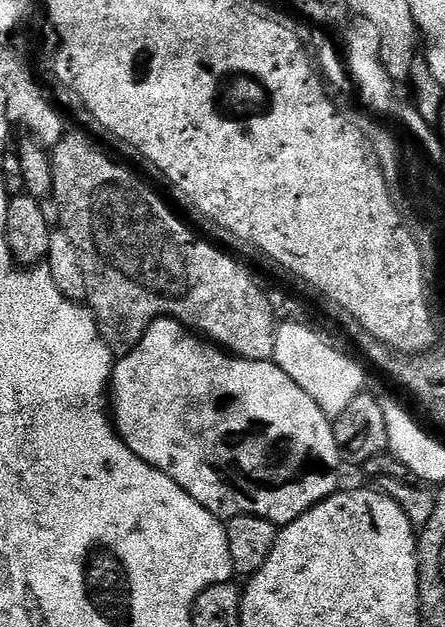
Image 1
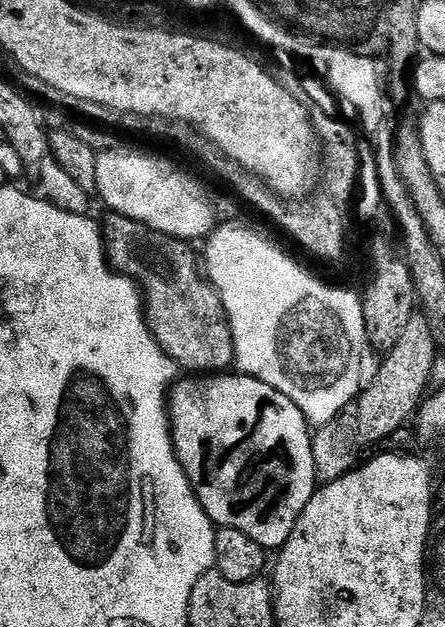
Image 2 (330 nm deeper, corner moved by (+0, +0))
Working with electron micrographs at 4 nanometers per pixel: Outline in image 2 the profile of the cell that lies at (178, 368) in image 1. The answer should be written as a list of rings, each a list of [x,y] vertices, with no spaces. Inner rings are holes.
[[[192,374],[187,377],[189,380],[180,378],[173,383],[170,389],[172,444],[176,447],[176,456],[184,468],[184,473],[188,475],[188,481],[192,484],[198,502],[206,510],[213,525],[242,530],[242,534],[246,534],[246,538],[254,538],[254,542],[258,542],[258,546],[262,546],[265,550],[272,550],[272,548],[279,550],[290,538],[302,510],[306,510],[306,502],[310,502],[310,498],[318,487],[316,471],[314,470],[314,454],[312,453],[313,433],[310,431],[310,425],[302,414],[302,410],[298,410],[298,406],[294,406],[294,402],[290,402],[290,398],[286,398],[286,394],[278,394],[278,390],[274,390],[274,386],[266,386],[266,382],[253,376],[228,375],[232,374]]]

